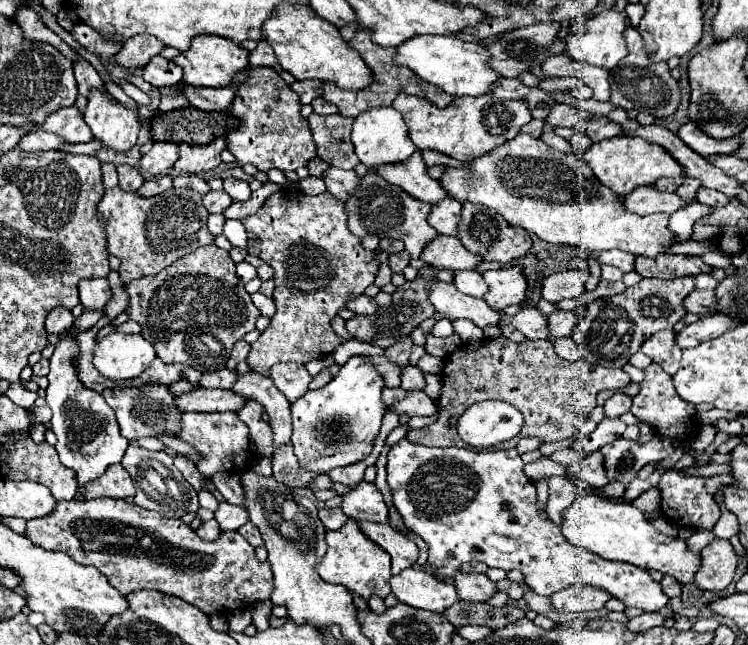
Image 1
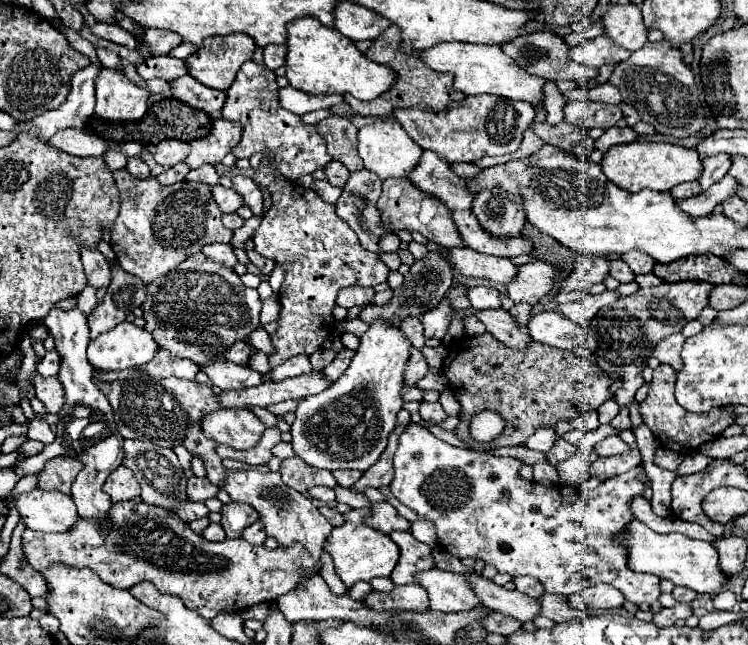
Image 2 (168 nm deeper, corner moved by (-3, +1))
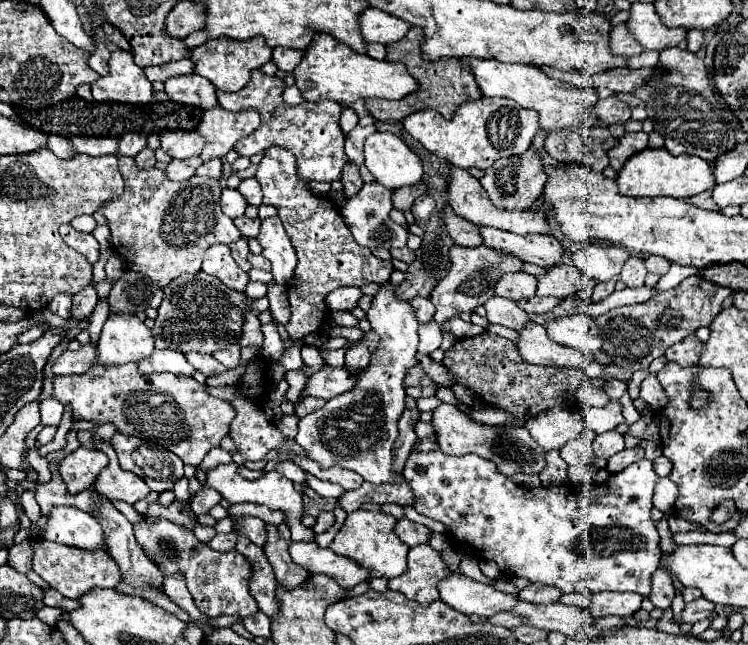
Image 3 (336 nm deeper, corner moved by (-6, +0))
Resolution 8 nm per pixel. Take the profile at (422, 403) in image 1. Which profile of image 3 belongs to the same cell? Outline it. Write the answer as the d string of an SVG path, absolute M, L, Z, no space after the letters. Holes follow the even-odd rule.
M440 404L432 412L432 426L438 434L438 444L446 454L464 456L464 454L478 454L486 460L492 460L498 470L506 476L514 476L518 472L526 474L540 474L546 466L544 450L530 438L526 428L500 428L500 426L482 426L472 422L464 412L460 412L454 404Z

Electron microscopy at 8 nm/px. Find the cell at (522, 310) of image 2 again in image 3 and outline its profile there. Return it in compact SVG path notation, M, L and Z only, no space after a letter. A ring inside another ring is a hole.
M534 296L534 298L524 298L518 302L518 306L522 306L522 310L526 310L528 316L532 314L544 314L548 310L552 310L560 300L556 298L540 298L540 296Z

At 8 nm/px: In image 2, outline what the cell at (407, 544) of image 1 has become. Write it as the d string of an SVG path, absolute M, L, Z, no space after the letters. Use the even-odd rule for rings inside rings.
M395 531L389 535L397 547L401 549L401 557L397 561L397 567L393 569L391 581L395 585L405 585L405 583L417 583L415 573L419 571L427 571L431 567L435 567L433 563L433 555L431 555L431 547L417 541L411 533L401 533Z

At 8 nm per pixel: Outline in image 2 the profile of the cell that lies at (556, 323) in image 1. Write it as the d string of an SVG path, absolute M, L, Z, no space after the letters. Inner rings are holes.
M605 291L601 295L585 295L583 299L577 299L573 303L567 303L567 305L559 305L557 311L565 317L569 317L571 321L577 321L579 325L585 325L589 323L597 311L605 305L611 305L619 299L619 293L617 291Z

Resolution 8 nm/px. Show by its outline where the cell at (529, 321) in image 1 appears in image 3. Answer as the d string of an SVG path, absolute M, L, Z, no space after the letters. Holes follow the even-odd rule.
M574 314L566 318L552 318L546 324L548 338L566 348L574 348L582 354L598 352L602 346L602 338L598 334L598 326L594 318L586 314Z

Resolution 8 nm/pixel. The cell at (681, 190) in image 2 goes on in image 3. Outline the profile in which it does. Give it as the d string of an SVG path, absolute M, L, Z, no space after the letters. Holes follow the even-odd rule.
M708 190L708 192L702 192L702 194L696 194L696 196L692 196L692 198L686 198L686 202L690 202L692 206L696 206L696 208L704 208L704 210L718 210L716 206L714 206L714 200L712 200L712 192Z

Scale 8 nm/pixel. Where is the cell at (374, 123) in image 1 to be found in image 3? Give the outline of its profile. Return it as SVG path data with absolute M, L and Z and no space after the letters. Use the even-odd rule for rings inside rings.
M392 132L370 134L364 142L364 158L376 182L390 190L414 186L424 174L422 160Z

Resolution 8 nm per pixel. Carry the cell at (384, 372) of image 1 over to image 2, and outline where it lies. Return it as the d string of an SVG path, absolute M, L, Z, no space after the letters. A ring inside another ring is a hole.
M411 349L411 357L407 361L407 369L405 369L405 383L407 385L415 385L419 379L423 379L429 371L429 365L425 361L425 357L421 355L419 349Z

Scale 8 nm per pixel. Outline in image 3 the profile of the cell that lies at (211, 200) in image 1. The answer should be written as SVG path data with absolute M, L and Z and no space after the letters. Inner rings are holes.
M222 188L222 196L220 196L220 206L222 206L222 212L230 218L238 218L244 214L248 202L244 200L244 196L238 192L238 190L232 190L232 188Z

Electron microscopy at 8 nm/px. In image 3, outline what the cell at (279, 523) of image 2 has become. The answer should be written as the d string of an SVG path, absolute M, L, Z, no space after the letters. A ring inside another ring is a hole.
M234 462L230 464L220 464L216 466L214 470L208 470L206 472L206 486L218 490L222 494L222 498L226 498L230 504L238 504L238 502L254 502L254 504L264 504L268 506L270 510L280 510L284 512L284 524L290 528L292 532L292 540L300 538L304 542L314 542L316 540L316 534L312 528L304 526L302 524L302 516L304 516L304 502L302 502L302 496L296 492L294 488L294 482L288 480L286 476L278 474L276 470L274 472L266 472L262 474L258 480L246 480L238 474L238 466Z

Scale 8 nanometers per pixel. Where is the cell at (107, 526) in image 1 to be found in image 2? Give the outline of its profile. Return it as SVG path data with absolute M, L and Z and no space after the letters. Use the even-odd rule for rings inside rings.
M135 501L115 503L111 515L101 525L95 519L79 519L75 529L71 529L69 533L37 533L25 529L23 553L35 571L43 571L57 563L77 569L87 567L93 569L93 573L97 573L107 585L119 589L129 589L131 585L149 579L161 593L169 593L183 599L185 607L197 611L203 619L211 619L219 613L239 613L251 605L275 601L279 595L291 591L293 585L299 583L299 577L303 573L313 573L319 569L319 563L311 561L303 545L291 545L289 549L277 547L273 551L267 551L265 547L255 547L245 539L225 539L221 543L211 543L191 531L191 527L175 513L165 511L163 507L153 507Z

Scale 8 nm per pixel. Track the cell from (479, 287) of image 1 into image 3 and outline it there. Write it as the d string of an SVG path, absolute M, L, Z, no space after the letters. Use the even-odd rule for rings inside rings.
M492 296L486 304L484 304L486 312L488 312L488 320L490 322L496 322L496 324L502 324L506 328L512 328L512 330L520 330L530 318L528 314L518 308L518 304L510 298L502 298L502 296Z

